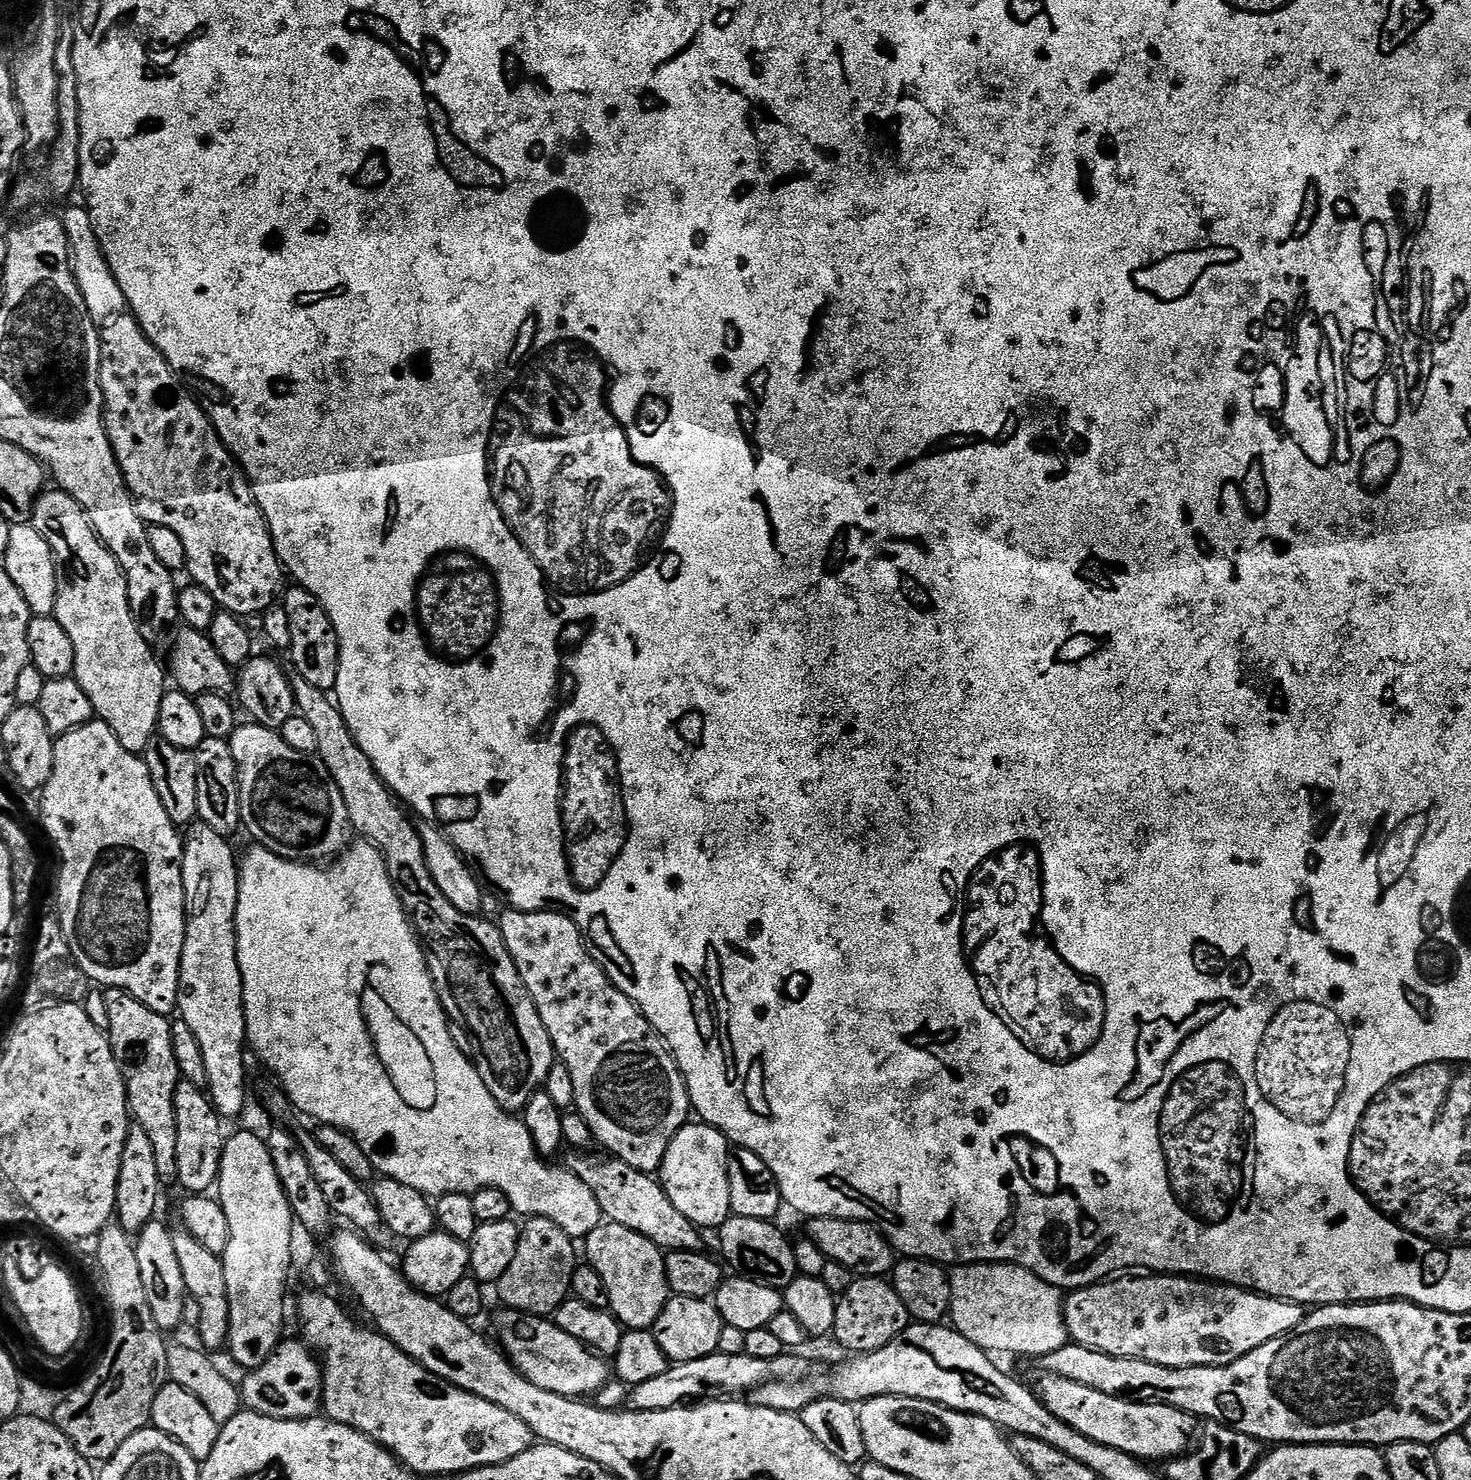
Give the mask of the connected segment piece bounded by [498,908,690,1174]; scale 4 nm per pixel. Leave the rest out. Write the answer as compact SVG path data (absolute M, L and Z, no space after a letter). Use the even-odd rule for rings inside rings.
M508 908L501 914L500 920L498 919L498 927L506 942L506 950L510 954L510 958L514 958L514 966L518 966L518 974L522 978L526 990L530 990L530 994L534 998L534 1006L538 1006L538 1014L550 1034L552 1045L556 1047L559 1063L565 1064L570 1070L570 1078L574 1078L574 1094L576 1095L574 1108L590 1126L593 1141L597 1145L600 1143L608 1151L605 1153L611 1154L617 1160L626 1162L630 1166L649 1174L659 1173L660 1163L674 1138L674 1134L678 1134L678 1130L682 1130L690 1120L688 1087L684 1085L684 1075L680 1073L680 1067L677 1066L676 1059L668 1051L664 1039L656 1033L651 1022L642 1015L639 1006L625 992L615 988L611 978L604 973L602 966L588 951L588 945L580 934L580 927L569 916L564 916L560 912L520 912L516 908Z

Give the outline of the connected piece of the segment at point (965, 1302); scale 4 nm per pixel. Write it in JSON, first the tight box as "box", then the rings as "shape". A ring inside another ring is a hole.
{"box":[950,1264,1069,1358],"shape":[[[958,1264],[951,1269],[952,1307],[950,1324],[970,1342],[989,1354],[1013,1352],[1016,1356],[1039,1358],[1069,1343],[1064,1325],[1064,1300],[1061,1289],[1047,1284],[1030,1270],[1017,1264]]]}

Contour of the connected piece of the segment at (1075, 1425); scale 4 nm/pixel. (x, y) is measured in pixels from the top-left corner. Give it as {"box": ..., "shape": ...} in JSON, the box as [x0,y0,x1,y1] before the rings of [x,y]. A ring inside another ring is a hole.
{"box":[1038,1374,1194,1462],"shape":[[[1044,1374],[1041,1377],[1038,1395],[1046,1410],[1092,1441],[1112,1446],[1146,1462],[1167,1462],[1173,1456],[1183,1456],[1193,1443],[1194,1420],[1182,1410],[1165,1404],[1139,1404],[1102,1394],[1102,1390],[1082,1386],[1082,1382],[1074,1382],[1058,1374]]]}

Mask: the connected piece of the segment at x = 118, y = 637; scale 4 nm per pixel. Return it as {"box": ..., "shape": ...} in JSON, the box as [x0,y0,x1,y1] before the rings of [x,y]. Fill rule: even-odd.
{"box":[30,490,166,754],"shape":[[[59,490],[41,492],[36,500],[35,508],[32,509],[30,523],[40,531],[42,538],[46,538],[46,542],[50,542],[57,565],[60,565],[56,569],[58,594],[54,615],[56,621],[62,626],[62,630],[70,634],[70,642],[74,642],[76,651],[74,679],[78,682],[78,686],[82,686],[82,690],[86,690],[86,698],[90,698],[93,713],[104,720],[106,726],[114,730],[114,734],[118,734],[118,742],[122,742],[126,750],[137,754],[143,753],[144,747],[158,732],[160,707],[166,691],[166,685],[164,685],[166,668],[165,665],[163,668],[156,661],[151,646],[144,641],[145,633],[137,617],[132,615],[124,572],[110,554],[108,547],[96,536],[90,518],[84,513],[82,506],[78,506],[78,502],[70,498],[70,494]]]}

